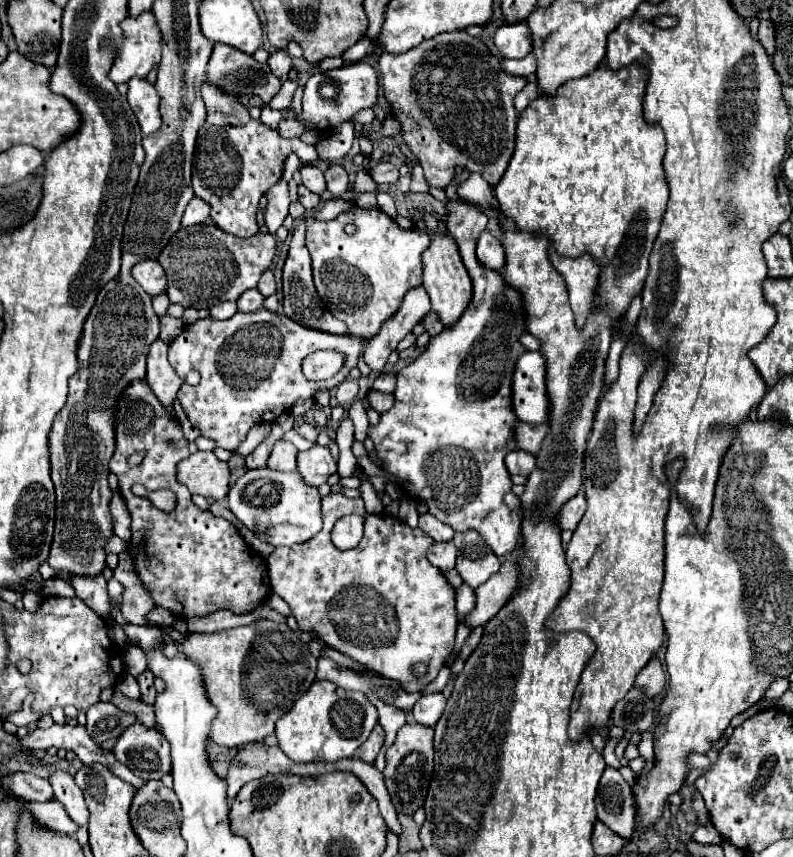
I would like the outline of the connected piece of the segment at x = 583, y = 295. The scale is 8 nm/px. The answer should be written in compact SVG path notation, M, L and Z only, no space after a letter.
M551 251L551 261L567 283L571 309L575 313L577 325L581 327L585 323L585 319L589 317L589 311L593 309L599 269L589 255L583 255L579 259L567 259L567 257L561 257L555 251Z

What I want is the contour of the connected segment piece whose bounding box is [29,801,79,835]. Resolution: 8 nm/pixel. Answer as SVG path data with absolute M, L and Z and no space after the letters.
M51 801L51 803L29 803L29 809L33 813L33 817L43 823L49 829L55 829L59 833L65 835L75 835L77 833L77 825L69 819L69 815L65 813L65 809L61 807L59 801Z

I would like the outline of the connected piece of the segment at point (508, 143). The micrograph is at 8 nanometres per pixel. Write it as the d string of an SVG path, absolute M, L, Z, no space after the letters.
M465 31L437 35L407 53L381 53L377 69L393 117L403 125L403 141L425 169L425 179L429 185L445 189L451 183L457 165L481 173L491 185L501 179L515 147L517 113L513 99L525 87L525 77L511 77L503 73L499 69L499 57L493 55L479 37L471 37Z

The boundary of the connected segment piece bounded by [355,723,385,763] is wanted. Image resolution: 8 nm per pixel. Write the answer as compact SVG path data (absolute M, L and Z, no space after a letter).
M377 723L375 729L373 729L373 733L369 735L369 739L357 749L355 757L361 759L361 761L365 761L365 763L373 763L375 757L377 757L377 753L379 753L379 749L381 749L381 745L383 745L383 737L385 737L383 727Z

